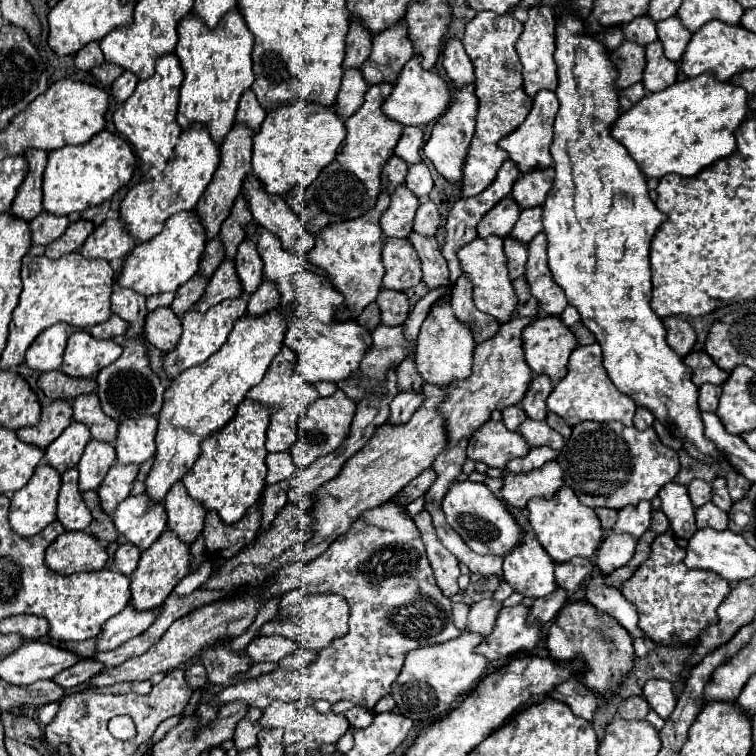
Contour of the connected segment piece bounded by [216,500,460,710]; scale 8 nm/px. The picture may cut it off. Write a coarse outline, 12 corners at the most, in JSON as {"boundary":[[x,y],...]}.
{"boundary":[[392,500],[268,596],[340,594],[350,630],[306,670],[216,699],[374,708],[410,650],[456,638],[452,600]]}

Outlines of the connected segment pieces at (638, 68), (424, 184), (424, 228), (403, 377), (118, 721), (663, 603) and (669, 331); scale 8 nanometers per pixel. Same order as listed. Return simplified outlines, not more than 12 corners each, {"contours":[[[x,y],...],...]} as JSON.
{"contours":[[[624,40],[612,50],[620,90],[642,82],[646,50]],[[424,162],[408,168],[406,186],[426,198],[432,176]],[[434,202],[420,204],[414,232],[434,236],[440,212]],[[414,354],[398,366],[398,388],[420,390],[424,384]],[[116,716],[108,730],[120,740],[136,736],[130,716]],[[672,532],[620,588],[660,646],[698,642],[730,582]],[[678,316],[664,318],[668,346],[686,356],[694,342],[694,328]]]}

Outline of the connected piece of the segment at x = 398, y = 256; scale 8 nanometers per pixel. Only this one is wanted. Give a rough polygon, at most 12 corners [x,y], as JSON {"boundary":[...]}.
{"boundary":[[386,238],[384,288],[406,290],[422,280],[408,238]]}

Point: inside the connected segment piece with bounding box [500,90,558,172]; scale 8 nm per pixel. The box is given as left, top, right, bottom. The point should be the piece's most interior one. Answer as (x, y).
(529, 146)

